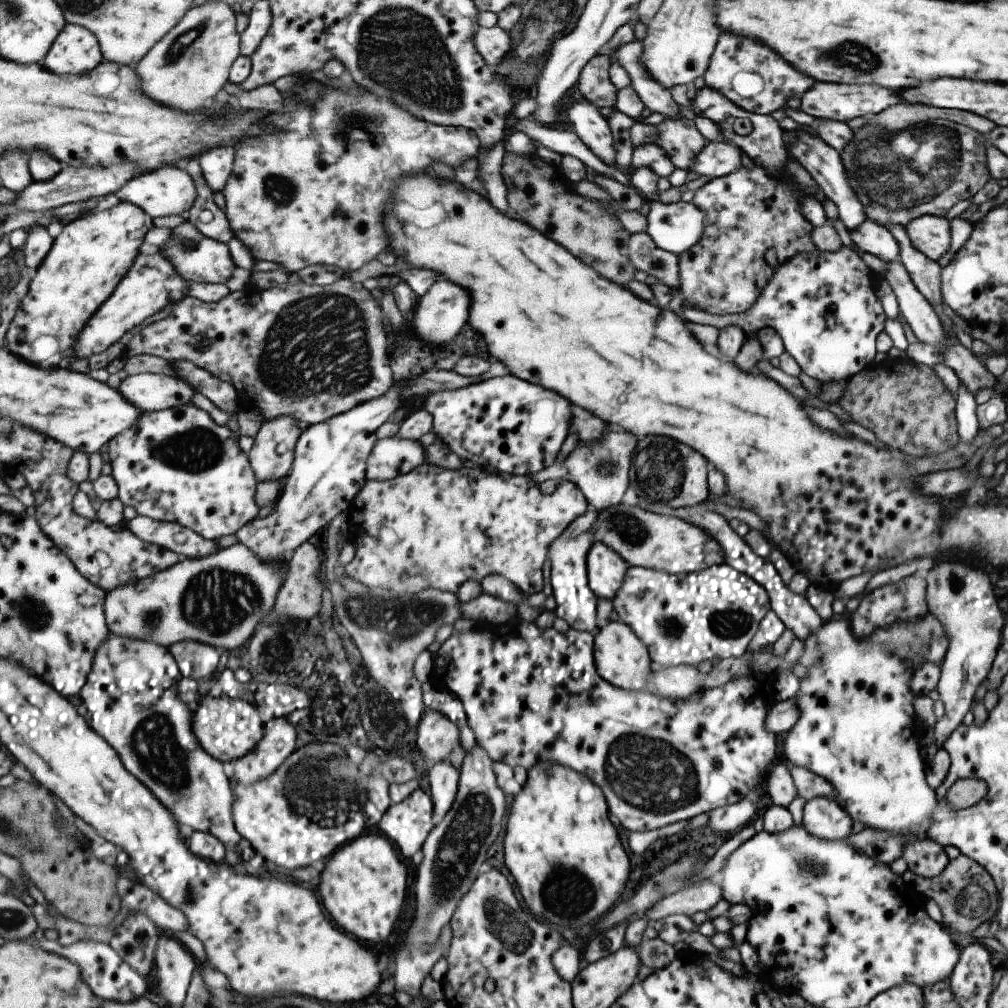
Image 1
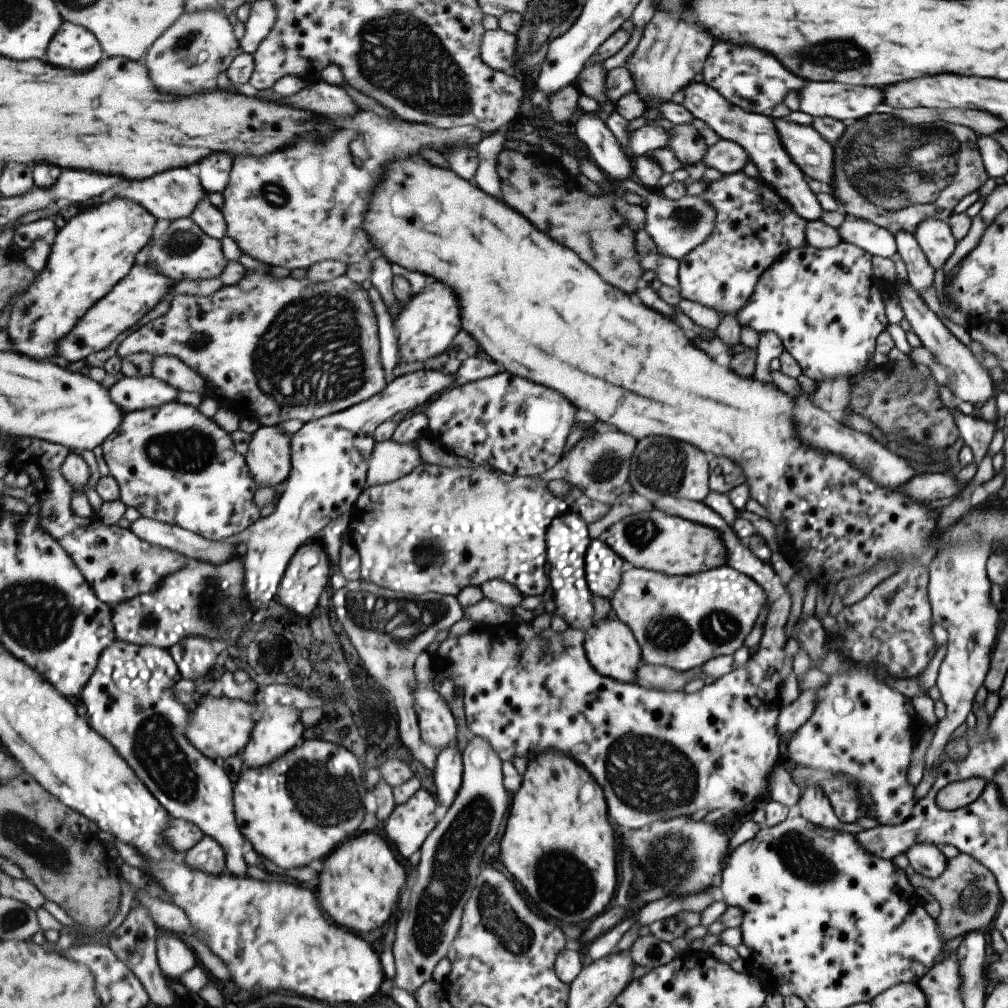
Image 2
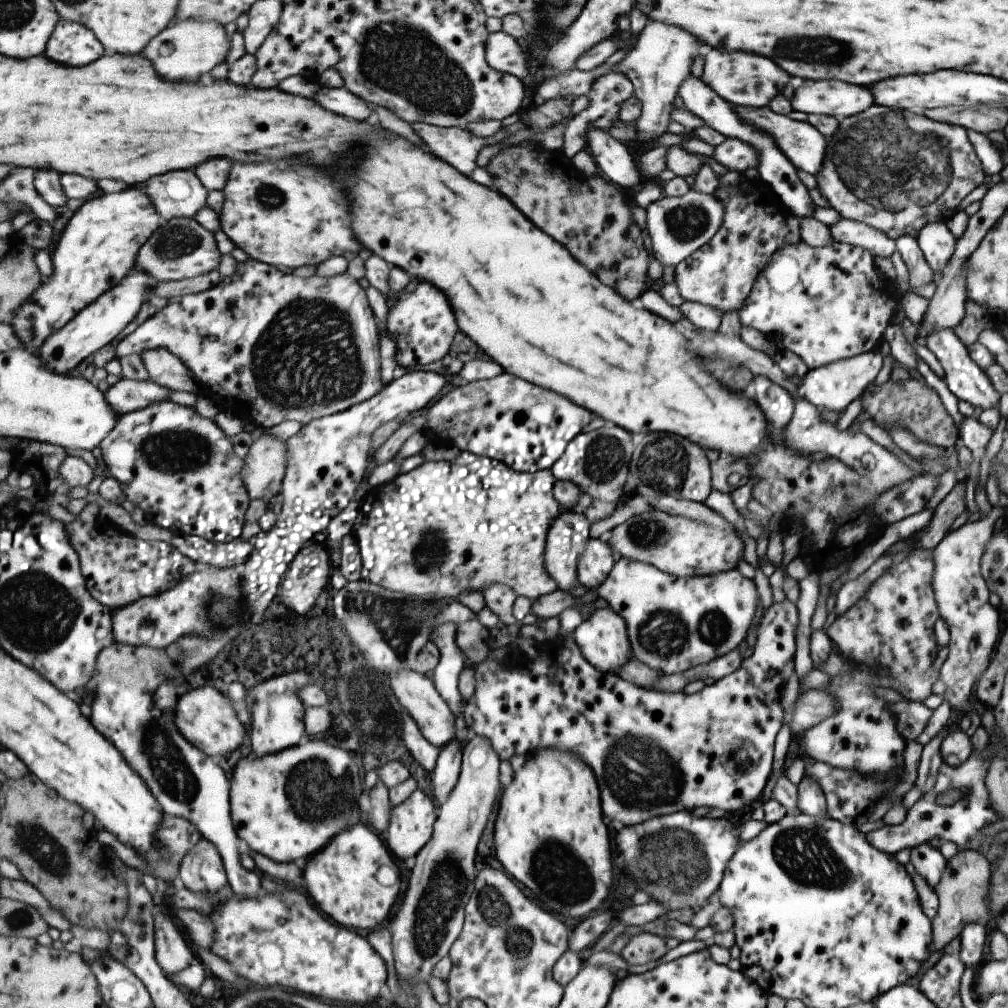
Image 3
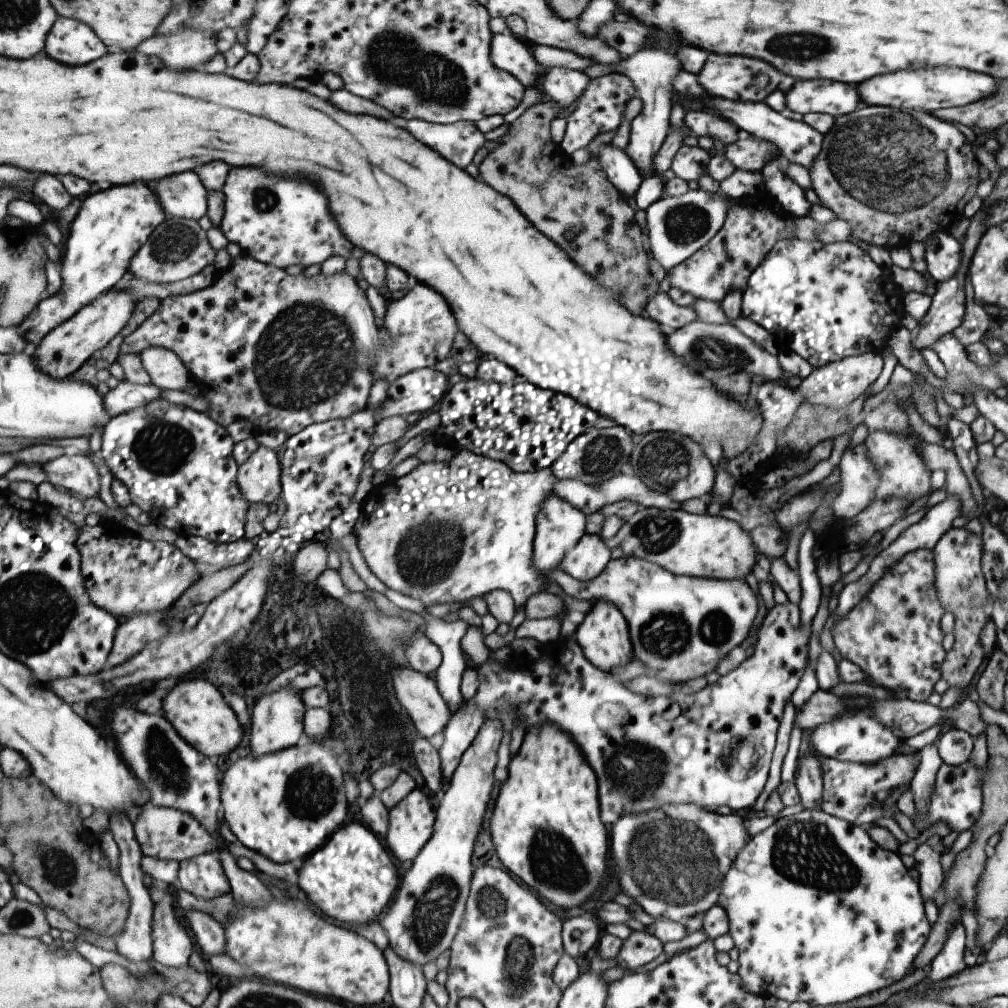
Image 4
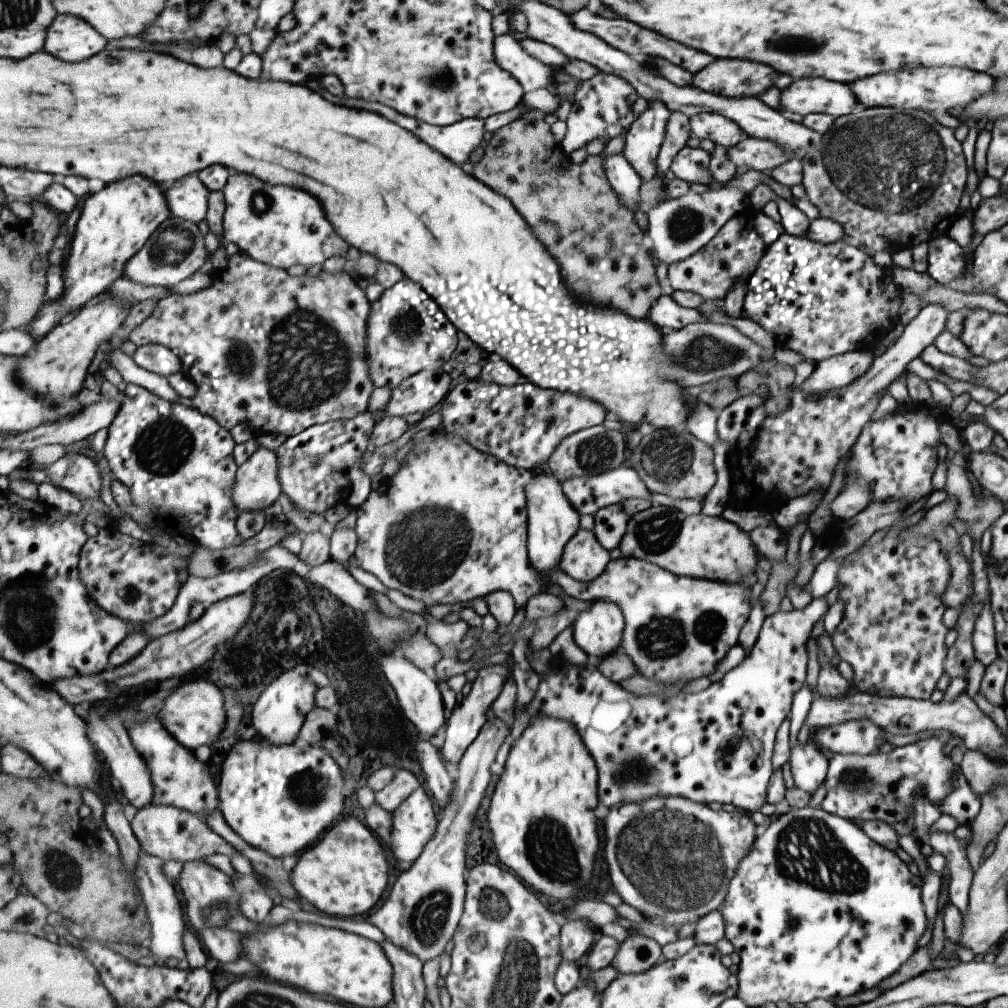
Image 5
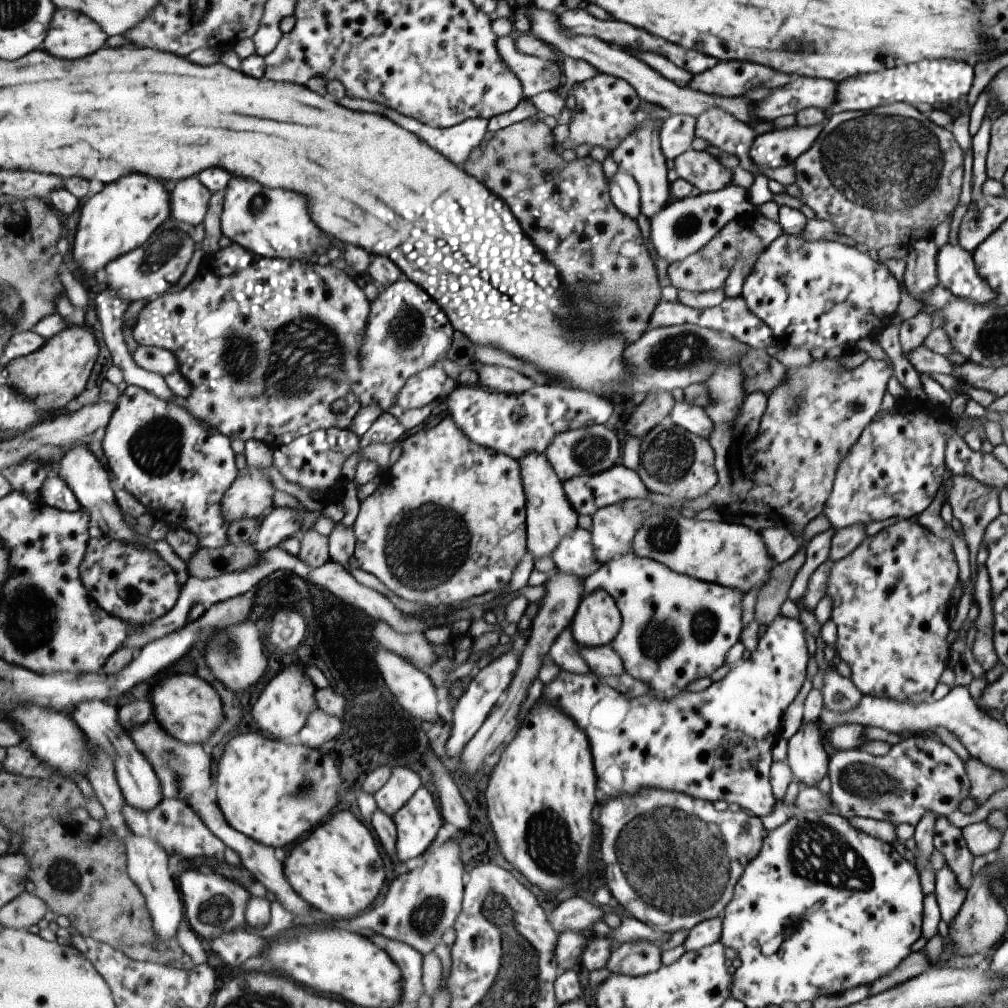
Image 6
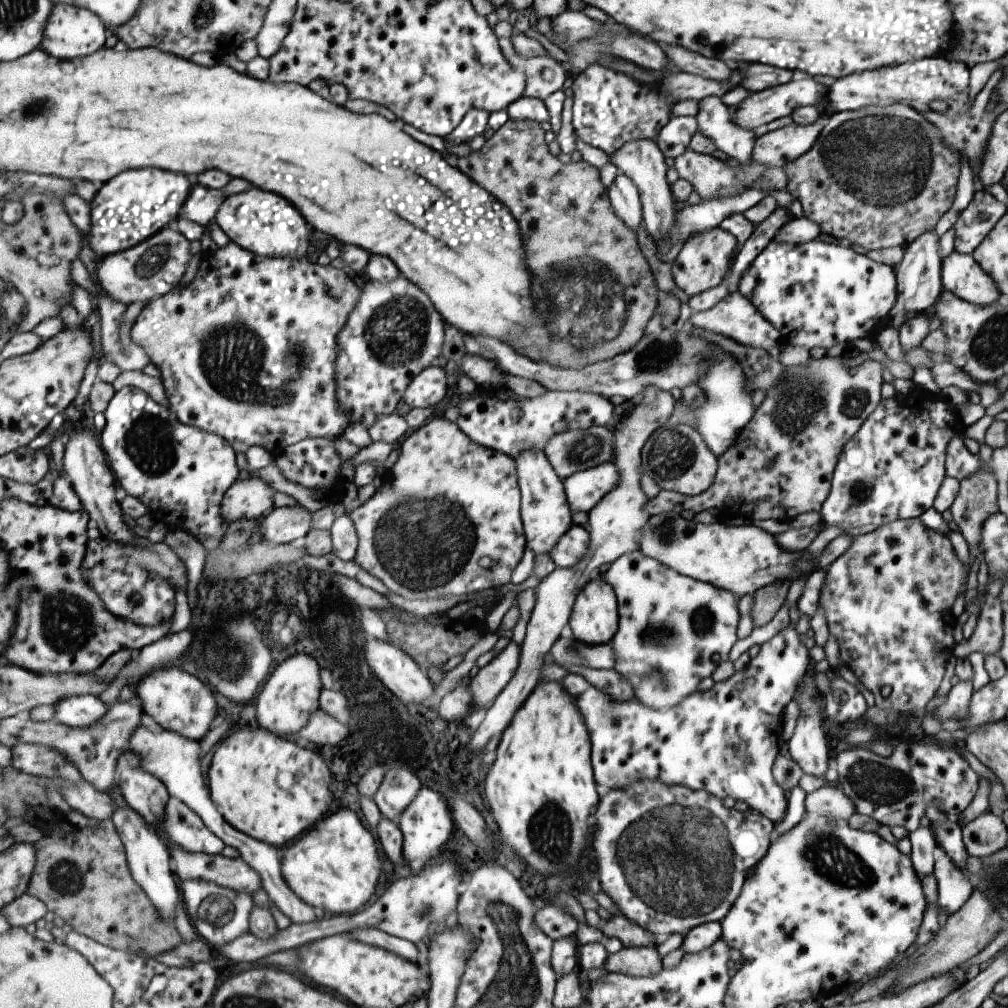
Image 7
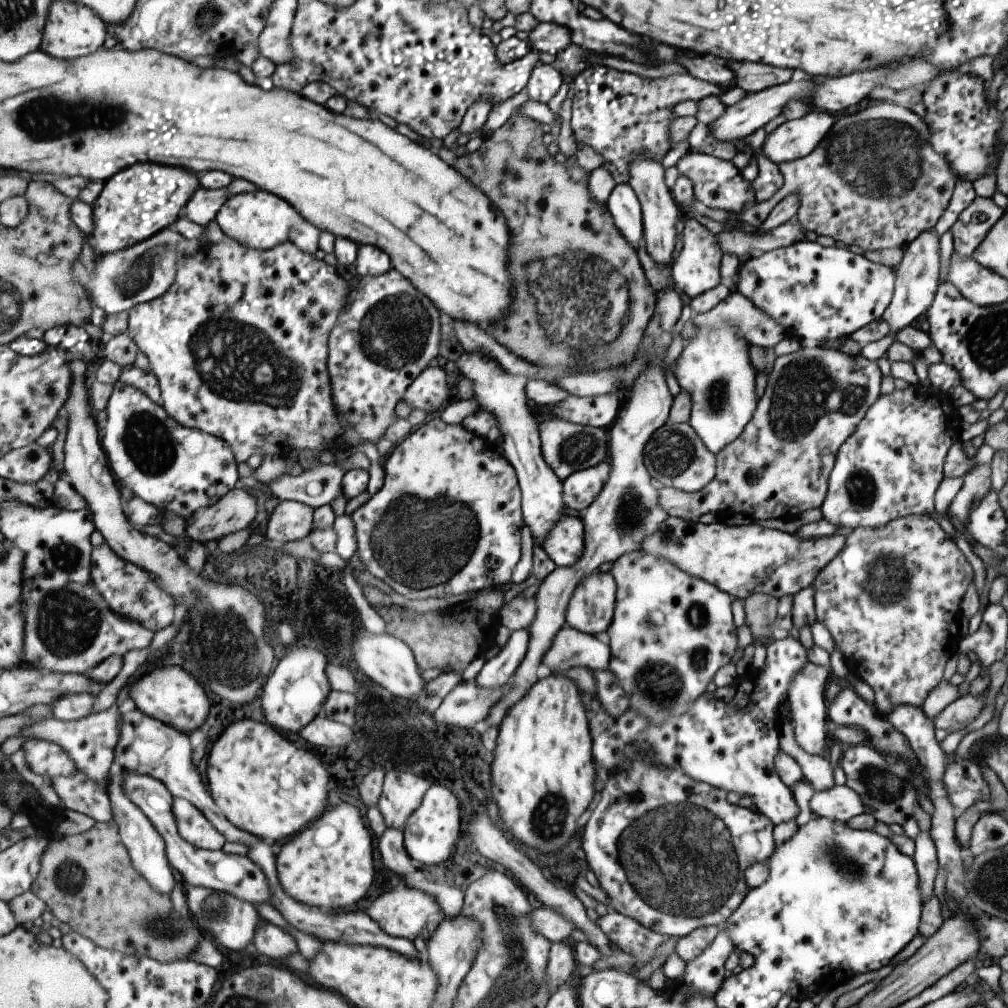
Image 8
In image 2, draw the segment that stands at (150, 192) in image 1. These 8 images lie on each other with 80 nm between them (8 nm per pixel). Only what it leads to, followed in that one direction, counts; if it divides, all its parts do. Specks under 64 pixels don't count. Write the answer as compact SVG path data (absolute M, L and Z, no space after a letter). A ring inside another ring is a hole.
M189 168L167 170L144 180L125 179L111 190L113 190L111 194L115 194L115 197L130 198L143 205L143 208L150 210L160 223L191 217L199 202L205 198L206 192L199 176L191 174Z

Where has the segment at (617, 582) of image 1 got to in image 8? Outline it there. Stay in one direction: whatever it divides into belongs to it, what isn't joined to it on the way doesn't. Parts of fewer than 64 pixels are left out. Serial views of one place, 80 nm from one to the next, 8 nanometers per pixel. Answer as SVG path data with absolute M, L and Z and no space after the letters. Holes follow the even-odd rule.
M567 515L549 531L543 547L558 566L567 566L583 554L585 537L582 519Z

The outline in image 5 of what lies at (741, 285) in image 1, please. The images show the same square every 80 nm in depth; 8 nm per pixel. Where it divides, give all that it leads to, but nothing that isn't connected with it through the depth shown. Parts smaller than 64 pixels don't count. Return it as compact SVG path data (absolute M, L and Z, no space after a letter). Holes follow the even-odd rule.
M742 216L731 217L717 234L703 246L679 262L668 264L668 286L674 291L689 291L699 295L705 302L724 300L727 291L737 280L745 280L755 270L766 246L754 227L745 224Z

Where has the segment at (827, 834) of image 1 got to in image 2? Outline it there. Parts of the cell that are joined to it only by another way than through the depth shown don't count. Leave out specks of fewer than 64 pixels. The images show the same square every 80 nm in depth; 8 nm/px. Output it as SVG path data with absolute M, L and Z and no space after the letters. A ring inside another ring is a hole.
M817 788L802 790L798 797L797 806L799 806L799 812L801 813L800 817L813 824L815 829L839 830L839 832L847 832L853 836L863 830L857 823L843 824L835 816L829 800Z

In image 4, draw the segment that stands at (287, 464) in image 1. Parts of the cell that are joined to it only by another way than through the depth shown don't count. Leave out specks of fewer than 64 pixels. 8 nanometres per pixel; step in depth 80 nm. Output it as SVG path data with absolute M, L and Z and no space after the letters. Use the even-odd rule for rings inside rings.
M260 445L239 467L238 483L250 503L275 502L282 496L282 464L278 452Z

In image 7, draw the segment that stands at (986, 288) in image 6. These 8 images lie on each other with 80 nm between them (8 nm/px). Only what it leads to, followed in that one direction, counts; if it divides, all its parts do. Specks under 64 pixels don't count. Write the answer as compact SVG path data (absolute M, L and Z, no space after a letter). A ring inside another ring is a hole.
M953 250L941 260L942 288L977 306L1003 301L994 280L967 253Z

